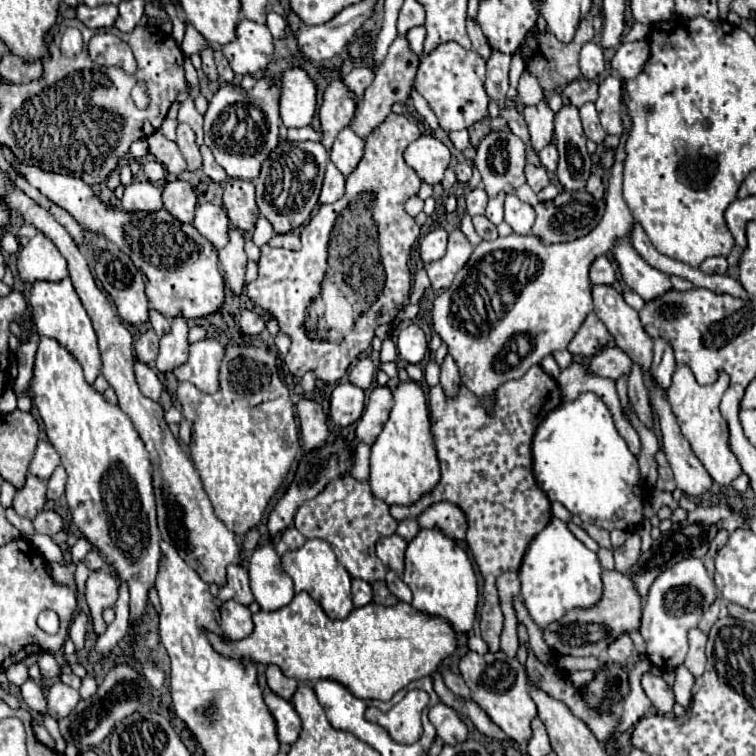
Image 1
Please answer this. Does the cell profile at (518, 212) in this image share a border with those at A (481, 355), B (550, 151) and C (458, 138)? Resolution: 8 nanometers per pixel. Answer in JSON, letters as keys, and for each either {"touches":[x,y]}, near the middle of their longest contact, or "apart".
{"A":{"touches":[521,235]},"B":"apart","C":"apart"}

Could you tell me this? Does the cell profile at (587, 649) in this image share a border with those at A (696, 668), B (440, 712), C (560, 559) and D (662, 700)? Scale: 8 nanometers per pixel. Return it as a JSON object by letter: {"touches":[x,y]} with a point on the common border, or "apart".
{"A":"apart","B":"apart","C":{"touches":[581,608]},"D":"apart"}

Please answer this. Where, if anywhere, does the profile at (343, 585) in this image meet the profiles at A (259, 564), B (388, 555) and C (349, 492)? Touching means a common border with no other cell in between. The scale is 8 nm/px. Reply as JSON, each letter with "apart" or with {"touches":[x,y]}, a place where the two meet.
{"A":{"touches":[288,575]},"B":"apart","C":{"touches":[334,554]}}

